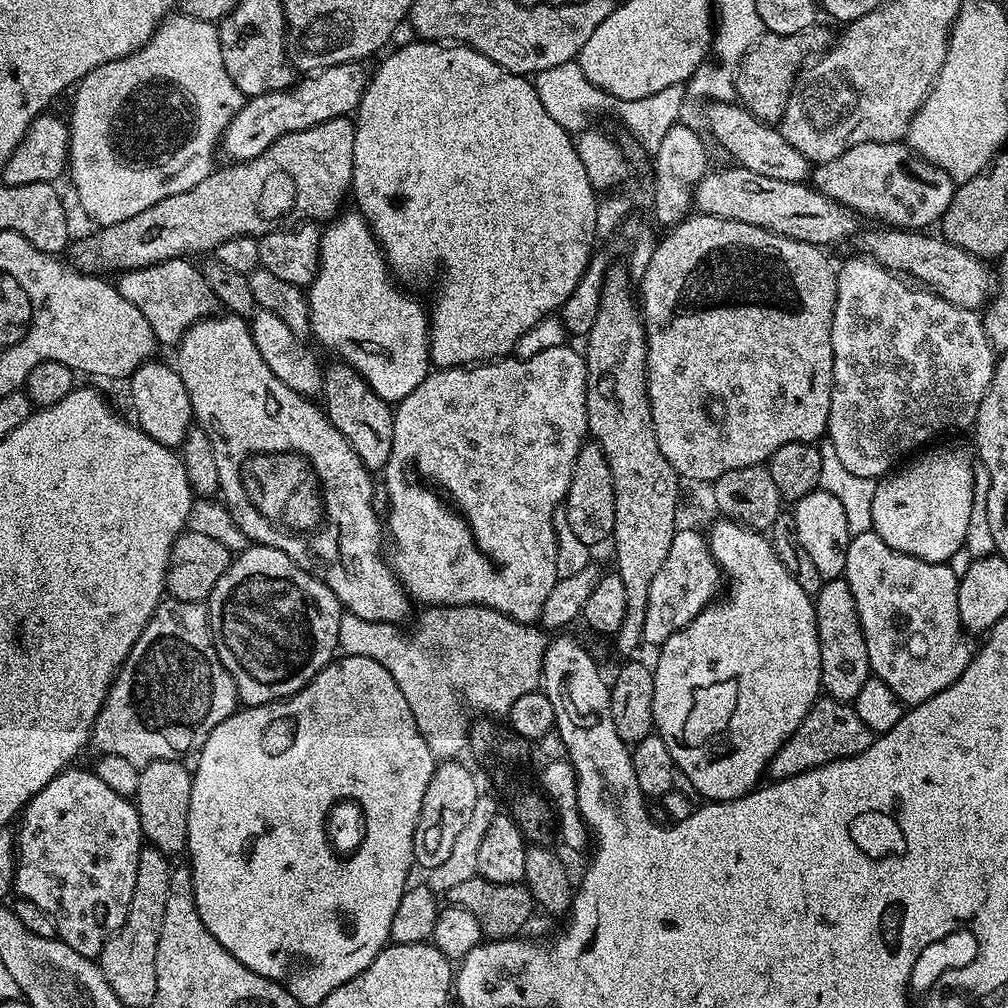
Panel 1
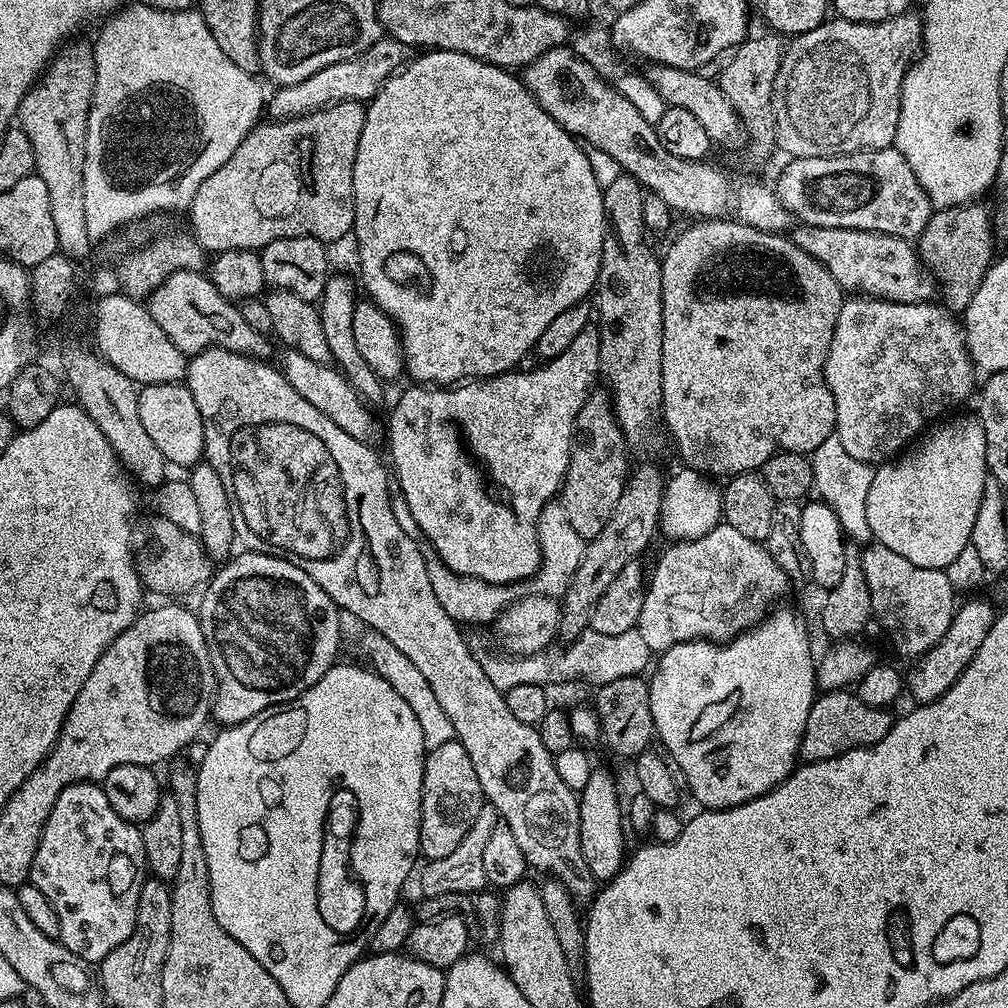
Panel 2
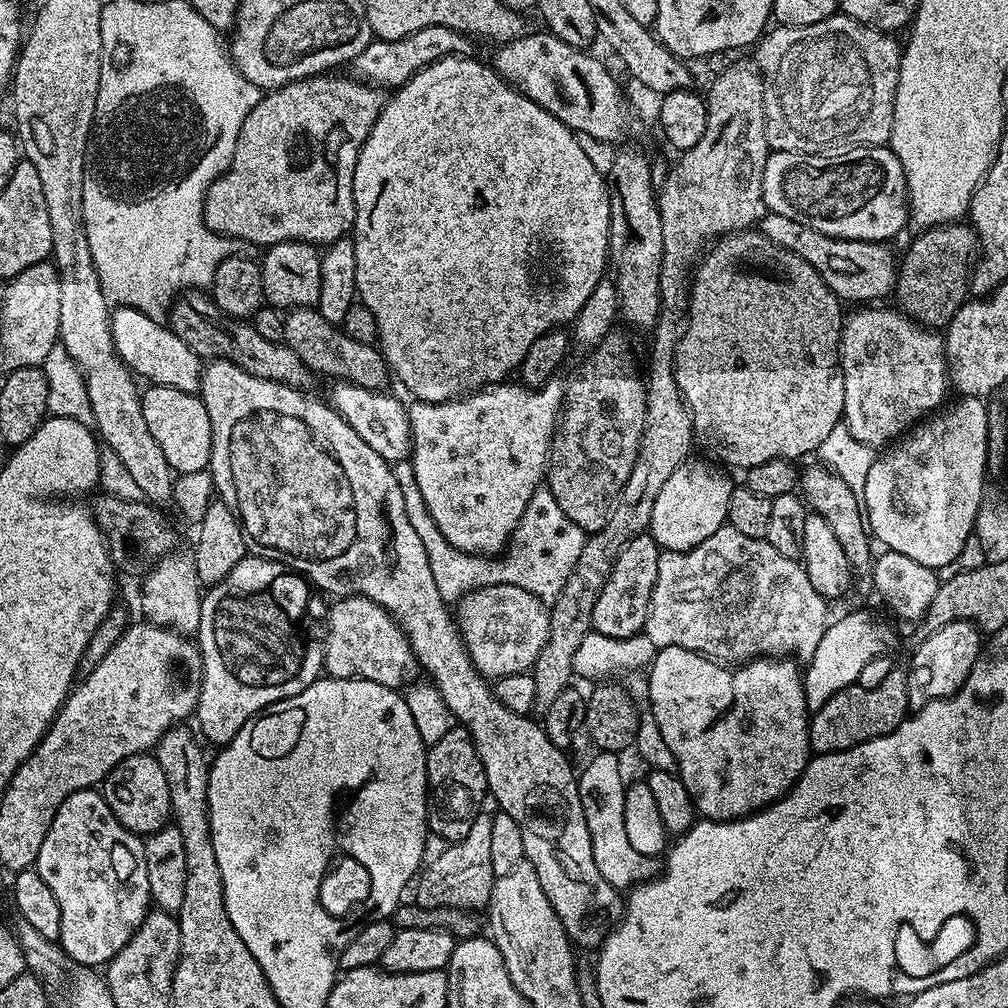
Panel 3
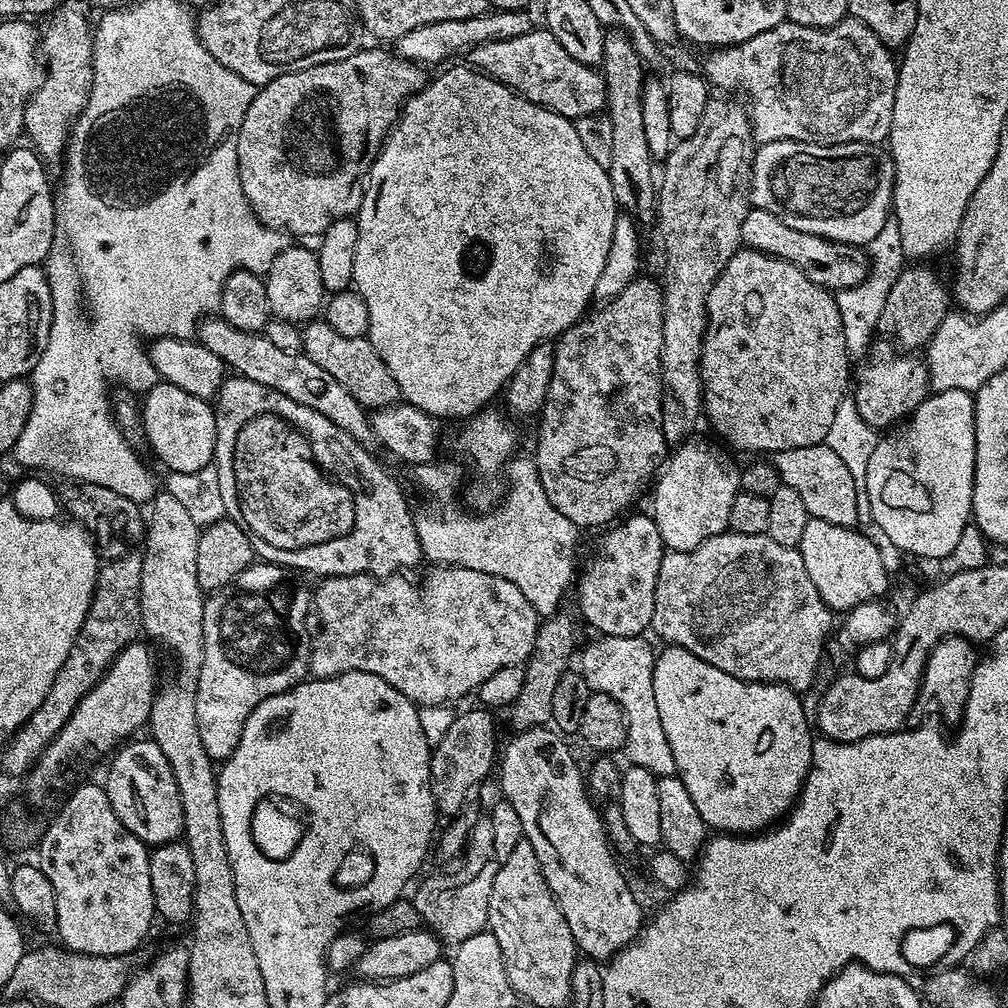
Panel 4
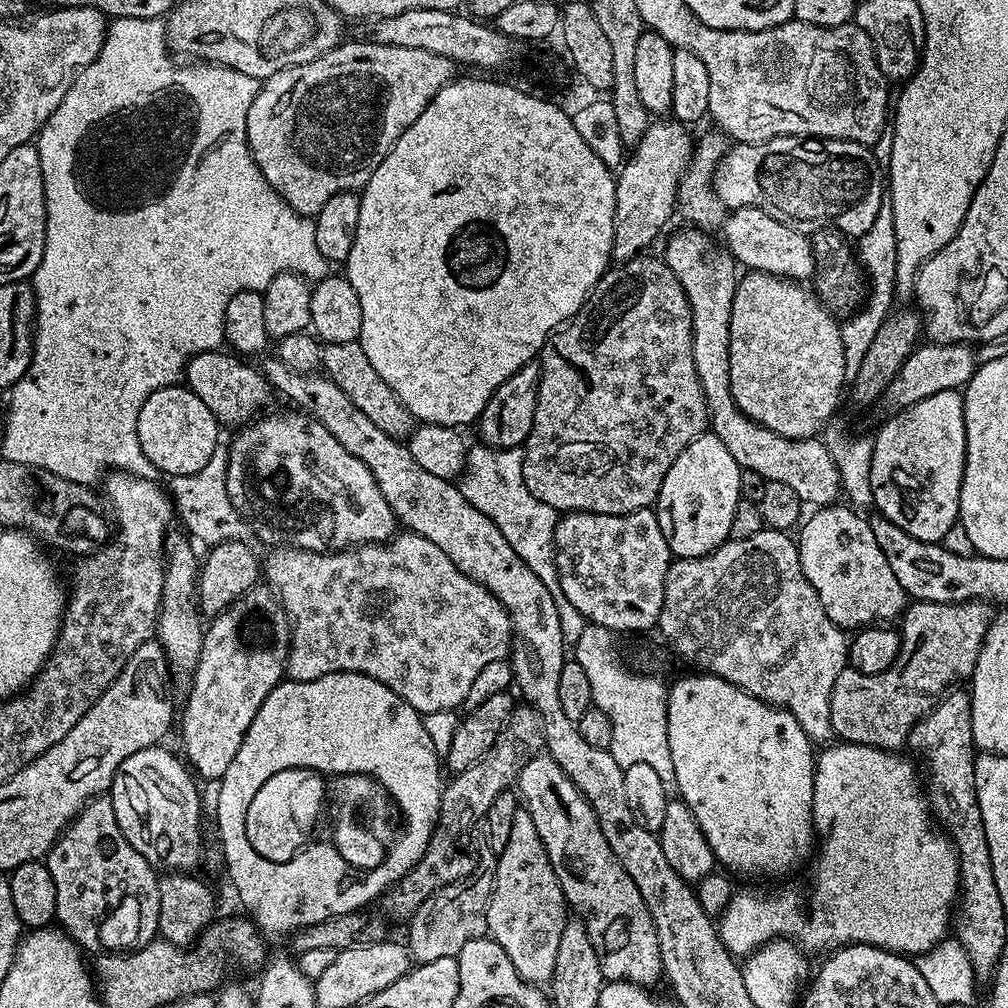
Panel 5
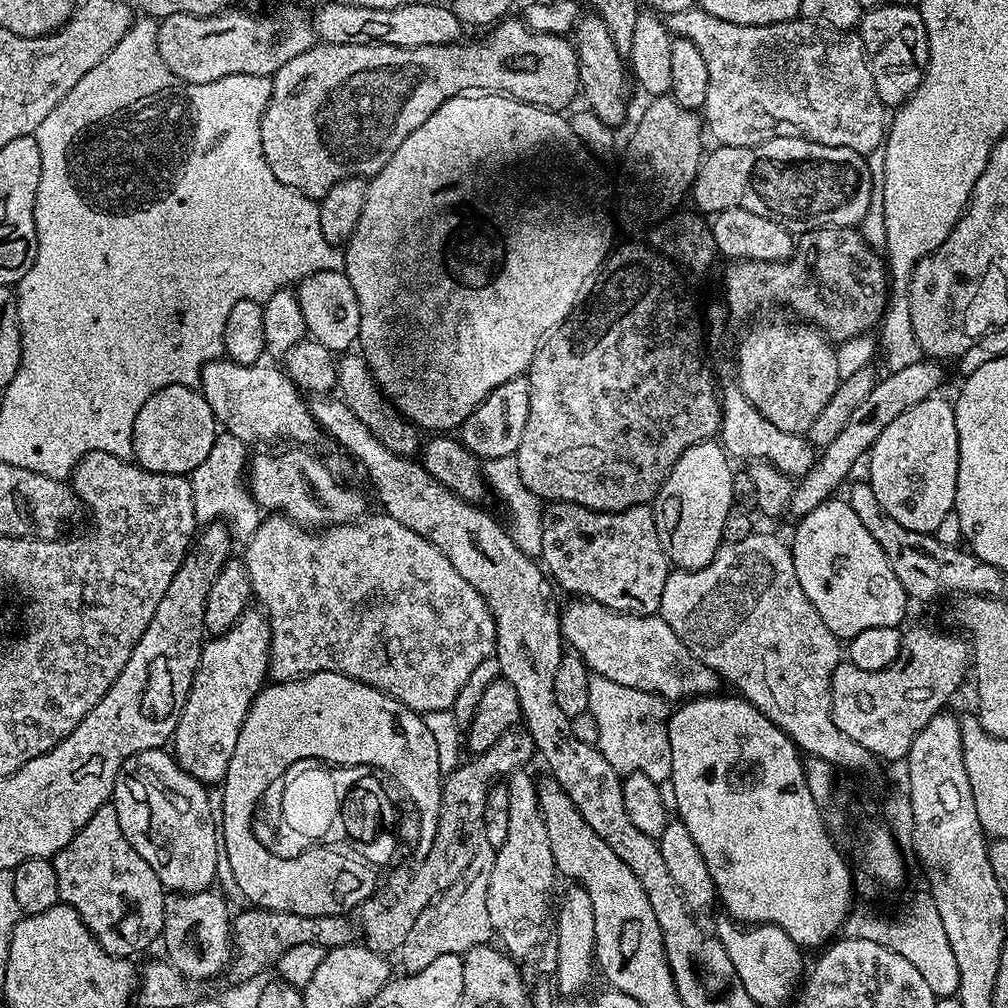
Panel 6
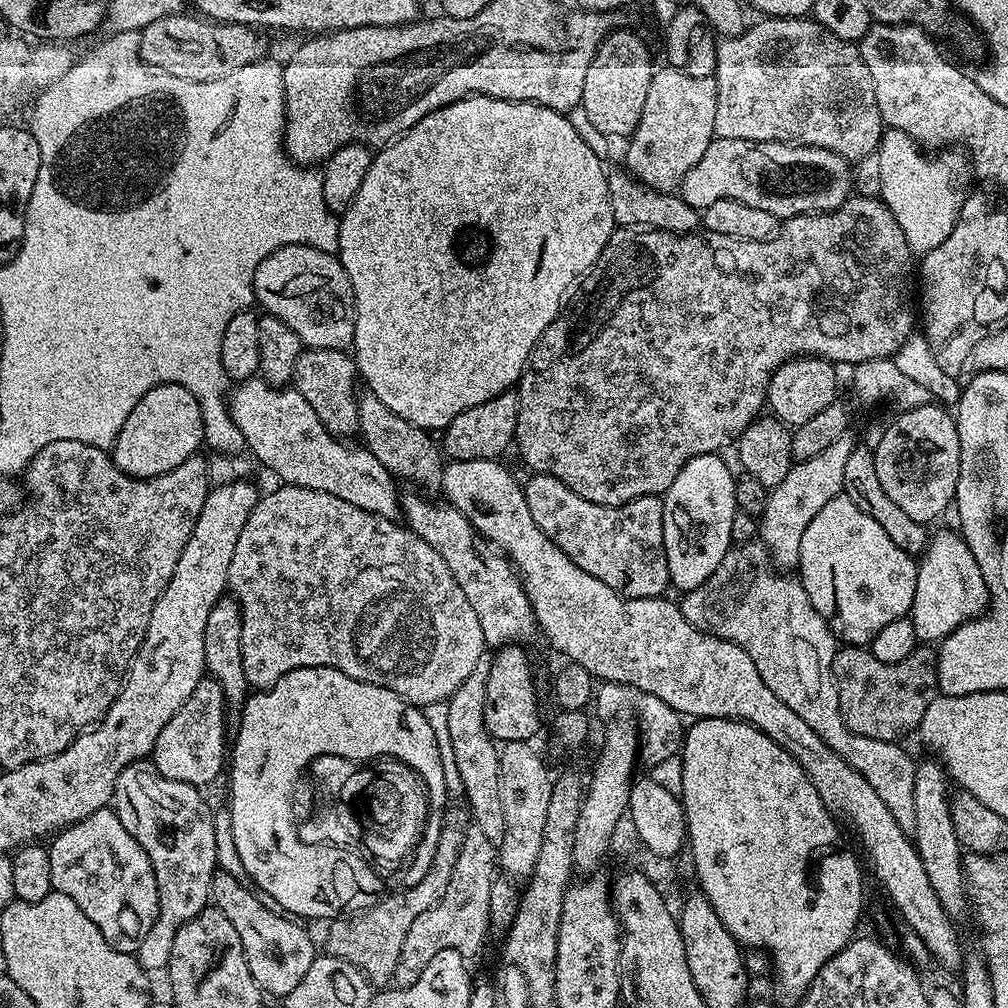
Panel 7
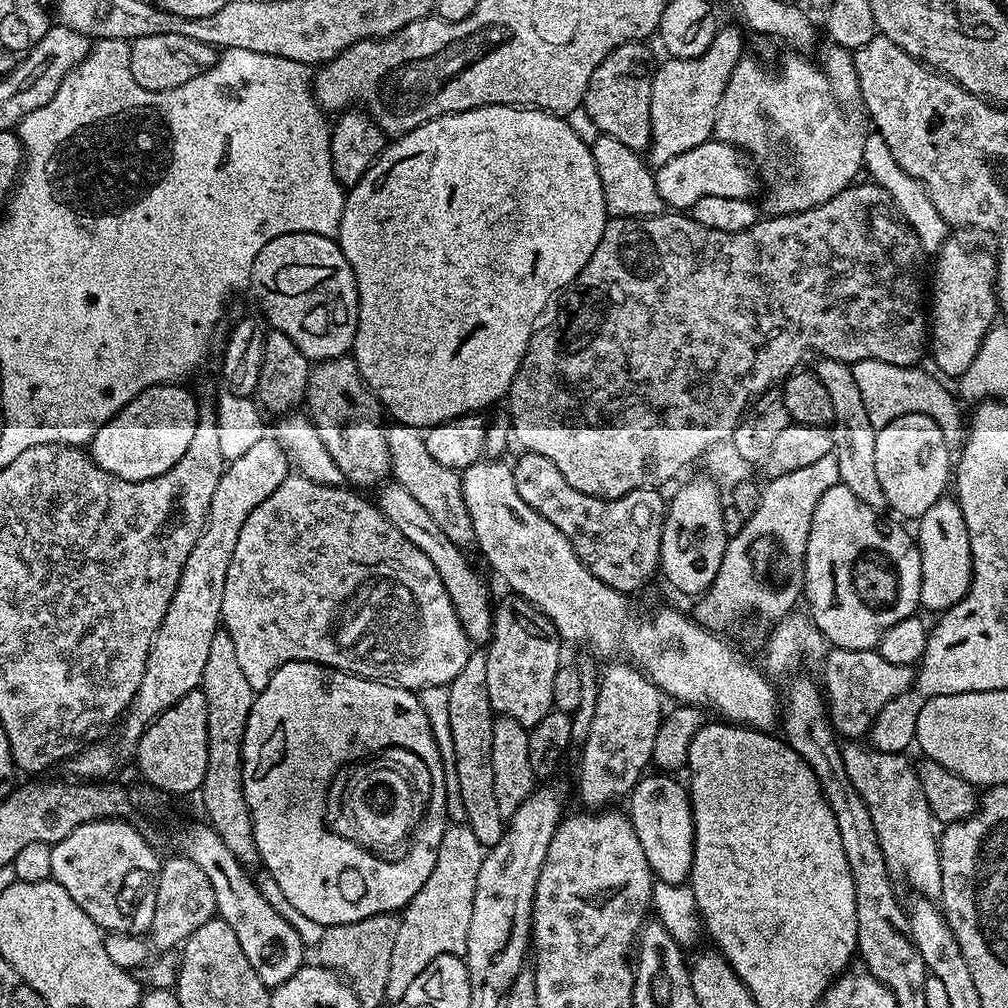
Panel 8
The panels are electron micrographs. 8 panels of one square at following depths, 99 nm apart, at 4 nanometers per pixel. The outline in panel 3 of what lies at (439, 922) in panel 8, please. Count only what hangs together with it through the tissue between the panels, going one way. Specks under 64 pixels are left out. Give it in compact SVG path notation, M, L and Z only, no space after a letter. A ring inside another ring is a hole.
M478 814L472 820L466 838L449 843L441 856L427 861L426 867L415 881L415 903L427 908L466 908L484 910L492 896L492 882L496 879L494 865L490 862L490 837L492 816Z

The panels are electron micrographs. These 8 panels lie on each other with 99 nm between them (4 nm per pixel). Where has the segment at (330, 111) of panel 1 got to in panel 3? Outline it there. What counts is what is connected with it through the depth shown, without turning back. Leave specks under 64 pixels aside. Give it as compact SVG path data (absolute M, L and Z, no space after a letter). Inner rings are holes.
M426 26L422 30L414 30L414 34L406 34L406 38L397 40L373 39L372 43L351 61L355 75L369 83L385 86L399 86L407 82L416 72L421 72L426 66L430 66L439 60L445 60L447 56L459 56L467 53L469 37L458 30L450 30L450 26Z

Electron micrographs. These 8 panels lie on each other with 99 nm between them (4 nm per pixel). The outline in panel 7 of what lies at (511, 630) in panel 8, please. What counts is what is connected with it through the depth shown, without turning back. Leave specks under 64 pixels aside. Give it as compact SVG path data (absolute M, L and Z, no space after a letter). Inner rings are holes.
M505 646L492 657L490 678L486 678L486 730L497 742L531 741L540 728L540 700L536 697L536 680L525 649Z

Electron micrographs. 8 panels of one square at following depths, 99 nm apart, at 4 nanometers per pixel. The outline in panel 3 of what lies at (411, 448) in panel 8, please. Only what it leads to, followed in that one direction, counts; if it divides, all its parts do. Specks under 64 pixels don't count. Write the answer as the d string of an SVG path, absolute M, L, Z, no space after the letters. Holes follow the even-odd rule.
M315 307L293 308L284 316L284 343L294 350L294 354L298 354L298 358L302 358L304 365L313 374L325 372L328 376L336 376L332 378L339 378L341 381L357 384L369 390L383 389L383 384L390 380L390 369L384 361L384 353L375 343L363 344L350 338L348 333L337 325L326 322L326 318L322 318L322 314Z

